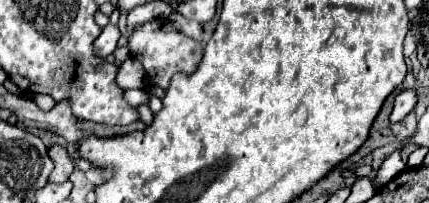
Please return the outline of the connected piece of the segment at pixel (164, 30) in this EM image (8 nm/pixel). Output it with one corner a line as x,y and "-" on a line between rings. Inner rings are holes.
151,20
147,24
137,26
129,38
129,50
131,50
131,58
141,60
149,80
163,90
169,86
169,80
175,72
193,72
203,56
201,42
175,30
169,20

